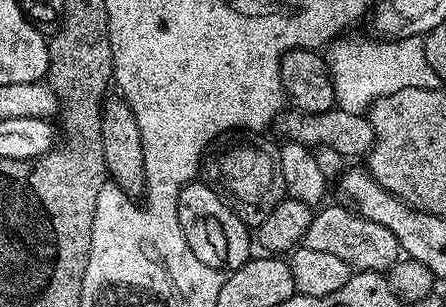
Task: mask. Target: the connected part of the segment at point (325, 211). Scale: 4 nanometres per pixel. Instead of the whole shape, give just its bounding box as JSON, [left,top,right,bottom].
[301,204,400,273]

